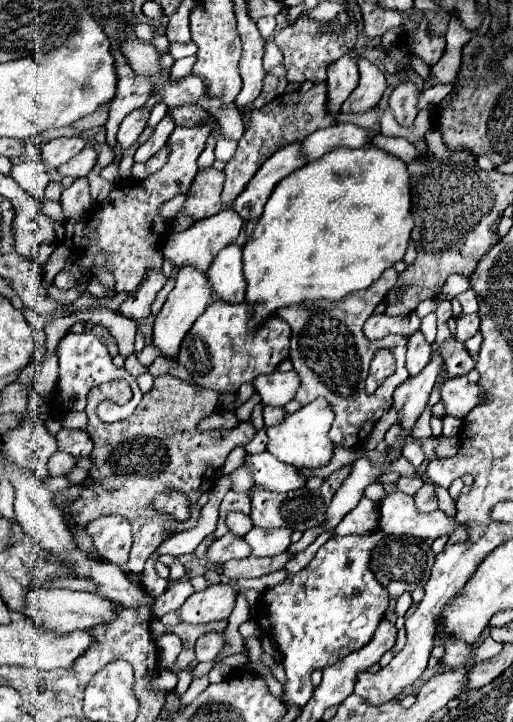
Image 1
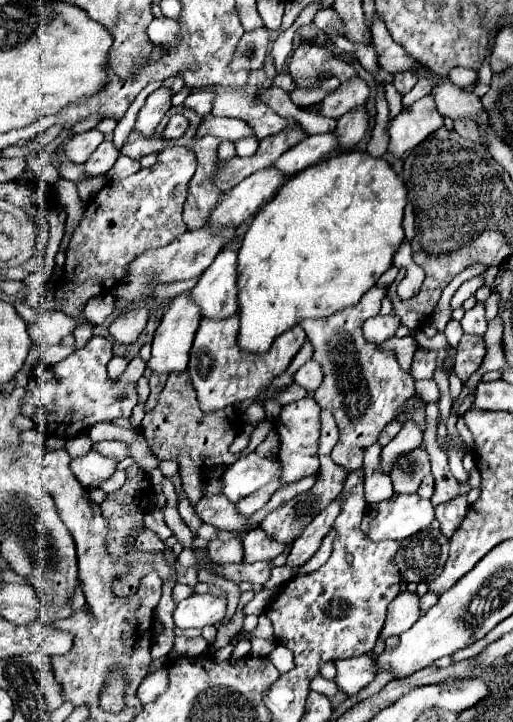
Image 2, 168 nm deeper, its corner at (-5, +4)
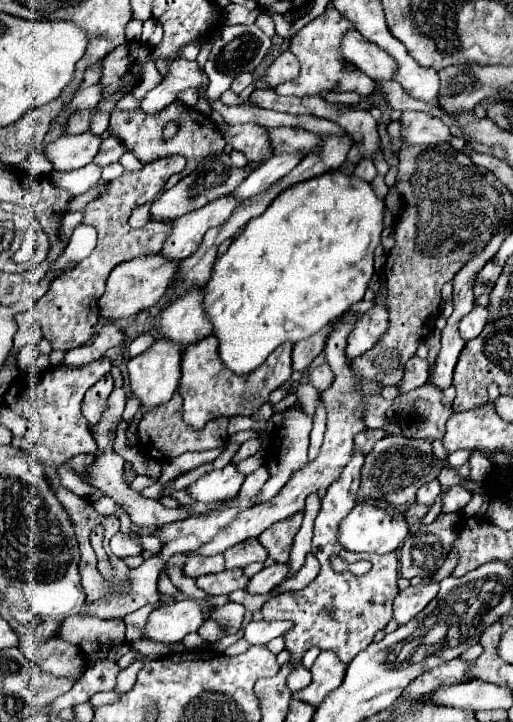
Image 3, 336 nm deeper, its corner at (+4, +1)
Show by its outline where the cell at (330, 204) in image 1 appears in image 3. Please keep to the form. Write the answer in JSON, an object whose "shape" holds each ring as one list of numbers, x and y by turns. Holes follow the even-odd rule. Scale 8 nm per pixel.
{"shape":[[342,169,322,173,288,187,270,203,258,219,250,219,228,251,218,259,206,285,206,311,220,341,220,357,234,373,250,373,284,341,300,341,332,323,354,303,362,301,374,273,374,251,382,243,384,201,374,193,372,183,344,173]]}

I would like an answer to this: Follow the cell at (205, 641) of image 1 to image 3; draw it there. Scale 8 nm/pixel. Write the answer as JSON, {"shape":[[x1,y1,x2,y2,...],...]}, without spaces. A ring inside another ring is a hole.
{"shape":[[206,619,204,625,198,629,198,635,200,635,204,641,212,643,212,641,216,641,216,639,222,637,222,629,220,629,220,625,218,625,214,619]]}

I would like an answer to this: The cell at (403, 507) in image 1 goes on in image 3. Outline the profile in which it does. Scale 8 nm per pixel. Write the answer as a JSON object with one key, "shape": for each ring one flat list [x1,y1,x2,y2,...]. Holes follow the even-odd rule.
{"shape":[[358,503,350,515,340,523,340,531,338,531,338,541,342,547,346,547,348,551,360,553,360,551,370,551,370,553,390,553,396,551,400,547,400,543,404,541,404,537,408,535,408,521,406,515,388,515,380,509,376,509,374,505,366,505,366,503]]}

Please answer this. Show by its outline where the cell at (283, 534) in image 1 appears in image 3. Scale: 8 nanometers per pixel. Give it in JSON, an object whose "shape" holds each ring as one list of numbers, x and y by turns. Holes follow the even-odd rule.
{"shape":[[246,539,246,543,238,543,238,547,230,547,224,551,226,569,242,569,254,561,266,561,268,551,258,543,258,539]]}

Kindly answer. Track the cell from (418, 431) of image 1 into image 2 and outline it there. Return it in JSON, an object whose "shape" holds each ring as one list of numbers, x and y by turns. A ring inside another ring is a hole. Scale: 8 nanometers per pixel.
{"shape":[[438,403,427,404,427,430,423,432,423,438,425,438,423,444,427,446,427,452,431,456,431,472,435,478,435,494,431,502,435,506,449,502,457,496,465,496,471,490,469,484,461,484,457,478,453,478,453,474,449,472,447,456,437,446,437,416,439,416]]}

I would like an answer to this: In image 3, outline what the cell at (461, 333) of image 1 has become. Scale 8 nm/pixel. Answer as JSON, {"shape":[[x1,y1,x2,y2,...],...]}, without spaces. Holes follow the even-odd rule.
{"shape":[[476,305,476,307,460,321,460,337,462,337,464,341,478,337,486,323,488,323,488,309,482,307,482,305]]}

